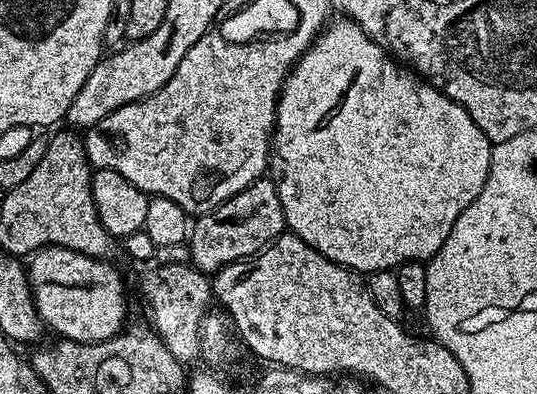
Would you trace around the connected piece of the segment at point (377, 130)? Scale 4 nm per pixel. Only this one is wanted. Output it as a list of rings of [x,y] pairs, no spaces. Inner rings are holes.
[[[332,20],[315,38],[315,42],[303,52],[303,58],[291,68],[291,74],[285,79],[283,90],[279,93],[275,131],[271,139],[269,177],[274,181],[277,195],[281,199],[285,226],[294,237],[301,238],[306,245],[313,247],[330,261],[336,261],[360,275],[370,275],[383,270],[395,271],[406,261],[426,263],[431,260],[433,254],[441,251],[461,211],[465,211],[465,207],[469,207],[469,203],[473,203],[473,199],[481,195],[481,187],[485,187],[485,179],[489,175],[491,141],[483,134],[481,127],[473,123],[465,107],[453,103],[453,99],[449,99],[444,93],[438,93],[422,77],[400,64],[382,45],[365,35],[365,31],[356,21],[342,20]]]

